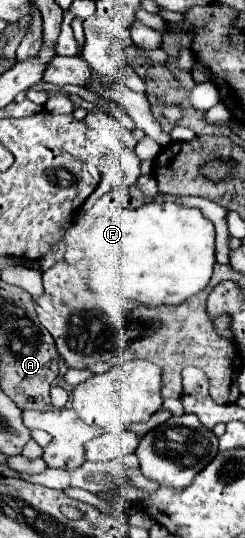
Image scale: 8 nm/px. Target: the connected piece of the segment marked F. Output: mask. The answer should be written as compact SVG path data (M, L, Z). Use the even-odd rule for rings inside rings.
M97 203L85 215L77 214L64 237L40 260L42 270L48 270L62 260L81 260L76 263L79 274L85 278L85 284L89 284L95 302L97 298L105 302L127 298L147 308L183 304L209 284L215 266L215 228L201 210L179 204L145 204L139 210L119 209L115 213L105 209L107 207Z

